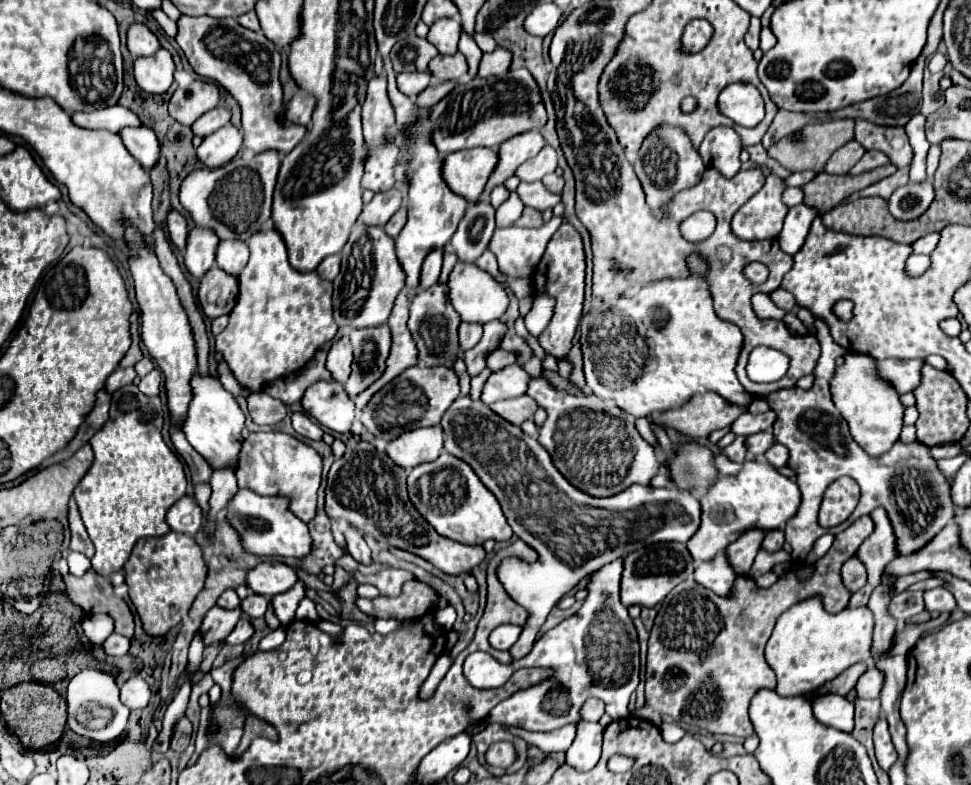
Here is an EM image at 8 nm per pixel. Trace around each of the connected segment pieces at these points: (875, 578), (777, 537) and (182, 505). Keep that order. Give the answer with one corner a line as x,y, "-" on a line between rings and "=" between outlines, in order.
878,506
870,512
870,518
874,522
874,532
860,544
860,548
856,550
856,558
860,558
860,562
866,566
868,570
868,582
862,590
858,590
856,594
852,594
848,608
860,608
866,606
872,590
876,588
876,582
880,582
882,570
888,562
892,562
894,558
898,558
898,546
896,546
896,536
894,536
894,528
890,524
888,512
=
772,530
772,534
766,534
762,540
762,550
766,552
778,552
782,550
784,544
784,532
782,530
=
192,496
180,498
166,514
166,522
174,532
194,536
202,528
202,512

